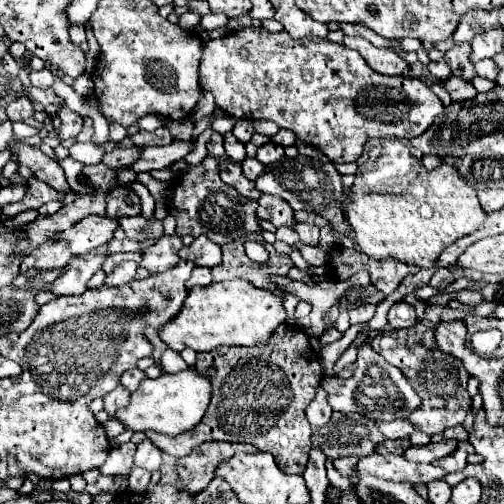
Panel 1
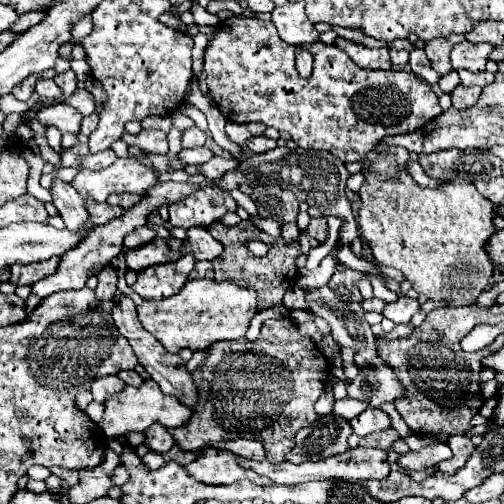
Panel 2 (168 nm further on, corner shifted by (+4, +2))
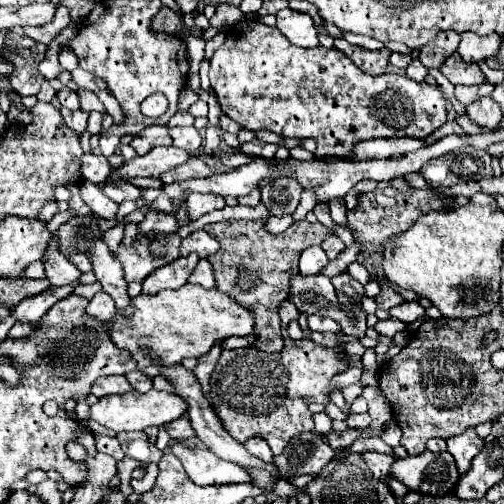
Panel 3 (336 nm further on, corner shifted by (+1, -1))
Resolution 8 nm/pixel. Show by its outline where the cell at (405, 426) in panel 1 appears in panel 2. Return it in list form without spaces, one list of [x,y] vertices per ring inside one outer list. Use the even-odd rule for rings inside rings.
[[[368,408],[362,414],[354,416],[350,420],[350,426],[352,426],[354,434],[362,438],[362,436],[366,436],[370,432],[380,432],[380,430],[390,428],[390,418],[378,408]]]

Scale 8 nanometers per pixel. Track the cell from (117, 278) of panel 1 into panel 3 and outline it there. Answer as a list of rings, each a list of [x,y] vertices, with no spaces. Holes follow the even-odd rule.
[[[105,291],[95,293],[93,299],[87,305],[87,315],[95,317],[99,321],[109,321],[115,315],[115,303],[113,303],[113,299]]]

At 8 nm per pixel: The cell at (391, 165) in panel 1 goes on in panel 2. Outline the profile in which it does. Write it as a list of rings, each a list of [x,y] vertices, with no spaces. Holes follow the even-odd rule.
[[[370,152],[366,158],[364,176],[366,182],[360,188],[360,230],[362,236],[370,242],[376,262],[382,266],[394,266],[402,270],[404,278],[412,284],[414,290],[428,296],[430,300],[444,300],[448,306],[472,306],[478,296],[488,288],[492,276],[492,262],[486,256],[486,242],[494,234],[494,204],[480,196],[480,192],[466,180],[446,182],[438,190],[426,190],[416,186],[412,178],[404,172],[404,164],[396,162],[388,152]]]

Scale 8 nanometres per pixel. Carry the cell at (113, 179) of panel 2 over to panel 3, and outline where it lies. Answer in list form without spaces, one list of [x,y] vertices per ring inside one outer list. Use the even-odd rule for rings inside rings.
[[[155,147],[153,151],[149,151],[143,157],[135,157],[127,163],[123,163],[119,169],[115,169],[107,183],[115,183],[115,181],[127,181],[133,177],[153,177],[159,179],[163,173],[167,173],[169,169],[183,165],[189,159],[189,153],[177,147]]]

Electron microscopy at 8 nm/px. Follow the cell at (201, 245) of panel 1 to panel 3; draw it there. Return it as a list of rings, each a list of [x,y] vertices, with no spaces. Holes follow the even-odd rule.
[[[203,229],[193,231],[191,235],[187,235],[181,241],[181,255],[189,255],[189,253],[197,253],[199,257],[209,257],[215,251],[219,251],[219,241],[213,239],[209,233],[205,233]]]

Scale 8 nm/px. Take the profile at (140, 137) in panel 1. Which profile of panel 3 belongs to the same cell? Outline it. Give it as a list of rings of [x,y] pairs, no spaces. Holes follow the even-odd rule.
[[[163,125],[147,127],[141,133],[137,133],[131,141],[131,147],[137,151],[137,155],[145,155],[147,151],[151,151],[153,147],[159,147],[159,145],[165,145],[165,147],[171,145],[169,129]]]

